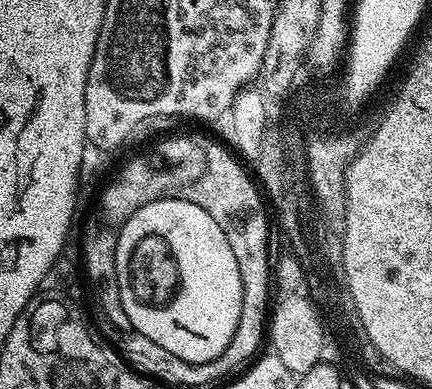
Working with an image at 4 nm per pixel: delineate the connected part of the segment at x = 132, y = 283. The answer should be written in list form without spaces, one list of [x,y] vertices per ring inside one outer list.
[[[168,194],[145,204],[124,221],[115,238],[115,265],[121,303],[136,333],[157,342],[169,354],[177,354],[190,364],[210,364],[226,353],[229,342],[239,332],[243,287],[241,270],[225,230],[213,222],[213,214],[191,200]]]

